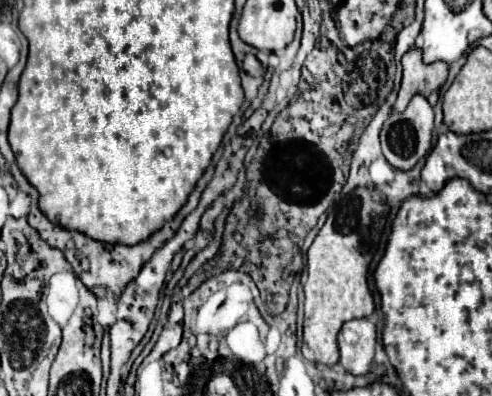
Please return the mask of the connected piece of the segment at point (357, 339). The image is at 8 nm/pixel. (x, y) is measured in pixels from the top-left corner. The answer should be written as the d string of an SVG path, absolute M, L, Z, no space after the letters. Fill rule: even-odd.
M365 317L363 319L351 319L351 321L343 323L337 341L339 341L339 351L341 351L338 363L343 365L353 375L369 373L371 363L373 363L373 355L375 355L375 343L377 343L375 325L369 319L365 319Z

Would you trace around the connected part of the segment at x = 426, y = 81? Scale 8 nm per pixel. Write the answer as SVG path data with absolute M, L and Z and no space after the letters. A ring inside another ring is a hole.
M413 47L403 57L403 81L393 109L409 105L409 91L437 91L445 83L445 79L447 65L441 61L425 65L421 51Z

